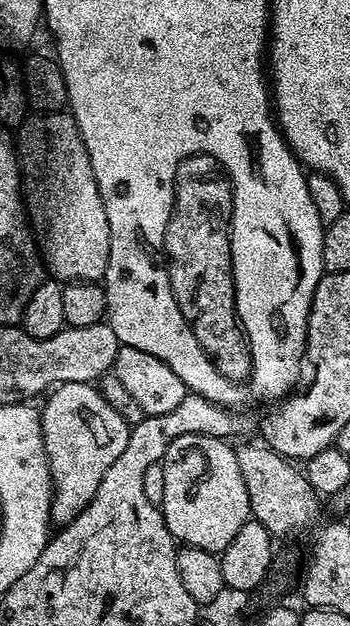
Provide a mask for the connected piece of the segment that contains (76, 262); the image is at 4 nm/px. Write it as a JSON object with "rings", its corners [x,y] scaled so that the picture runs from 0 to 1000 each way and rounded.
{"rings":[[[109,181],[94,187],[77,188],[49,211],[46,246],[69,294],[69,329],[94,361],[120,367],[114,401],[129,425],[169,449],[300,447],[314,403],[309,340],[229,206],[197,181]]]}

